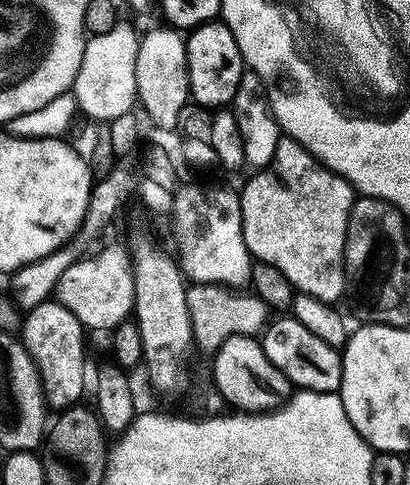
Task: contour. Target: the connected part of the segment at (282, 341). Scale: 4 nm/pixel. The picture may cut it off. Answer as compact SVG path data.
M281 315L278 317L281 317L278 321L273 319L266 324L259 337L267 359L271 359L271 363L275 363L275 367L279 367L279 371L283 371L290 386L296 387L298 390L311 393L337 393L343 379L342 350L331 347L331 343L323 343L323 339L317 338L312 331L307 331L307 327L303 327L303 323L296 321L293 316Z

